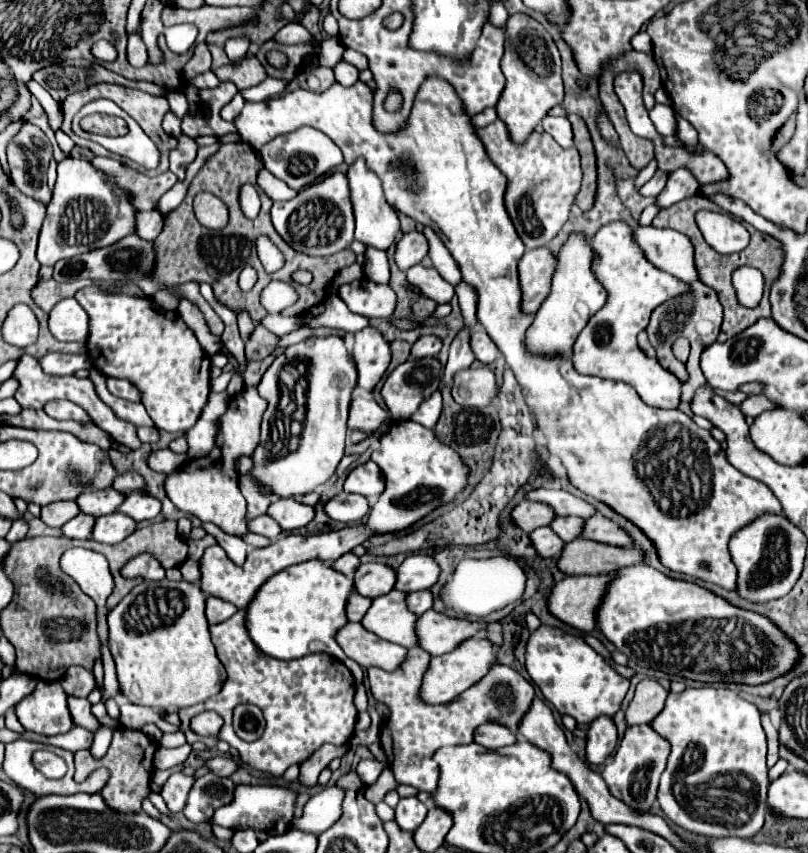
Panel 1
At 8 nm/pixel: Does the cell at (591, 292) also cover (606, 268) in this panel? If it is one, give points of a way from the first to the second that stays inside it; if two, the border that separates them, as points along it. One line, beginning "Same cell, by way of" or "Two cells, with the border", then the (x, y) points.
Two cells, with the border (603, 308), (608, 294), (603, 285), (600, 285), (594, 271), (594, 265), (598, 261), (598, 254), (596, 252)

